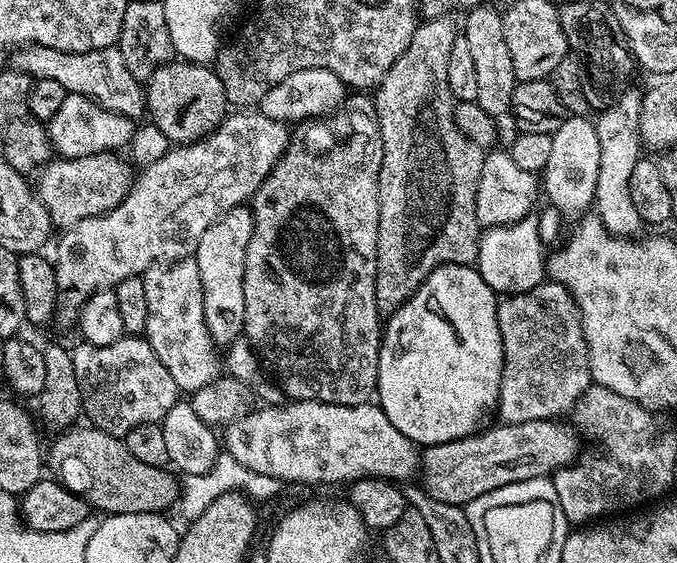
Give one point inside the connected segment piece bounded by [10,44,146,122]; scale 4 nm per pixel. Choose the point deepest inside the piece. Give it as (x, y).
(101, 75)

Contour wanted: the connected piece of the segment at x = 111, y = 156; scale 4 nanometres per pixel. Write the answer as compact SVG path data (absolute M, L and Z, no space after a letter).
M103 152L102 154L90 154L86 158L74 158L73 160L56 158L39 169L38 175L35 177L37 180L34 180L35 193L46 206L53 225L57 229L67 230L86 218L106 214L110 210L114 210L114 206L118 206L127 198L134 183L134 171L132 172L133 165L127 159L124 161L122 157L123 155L115 152Z

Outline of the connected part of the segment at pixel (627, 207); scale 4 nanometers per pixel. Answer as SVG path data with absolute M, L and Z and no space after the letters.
M625 90L615 97L616 100L600 117L595 117L598 134L598 186L594 201L595 215L600 217L606 230L614 236L632 238L642 228L638 210L634 210L634 201L630 198L630 174L642 158L642 141L640 138L640 111L643 95L638 91Z

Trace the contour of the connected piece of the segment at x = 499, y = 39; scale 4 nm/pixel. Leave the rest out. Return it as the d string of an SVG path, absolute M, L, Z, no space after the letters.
M488 2L480 3L477 8L472 8L463 17L462 35L466 38L466 47L472 55L478 81L478 98L475 100L486 114L494 120L496 138L501 145L511 146L518 135L514 114L510 106L510 98L514 98L514 90L518 83L514 74L514 62L510 58L510 50L506 46L506 30L504 18L499 11L488 5Z

